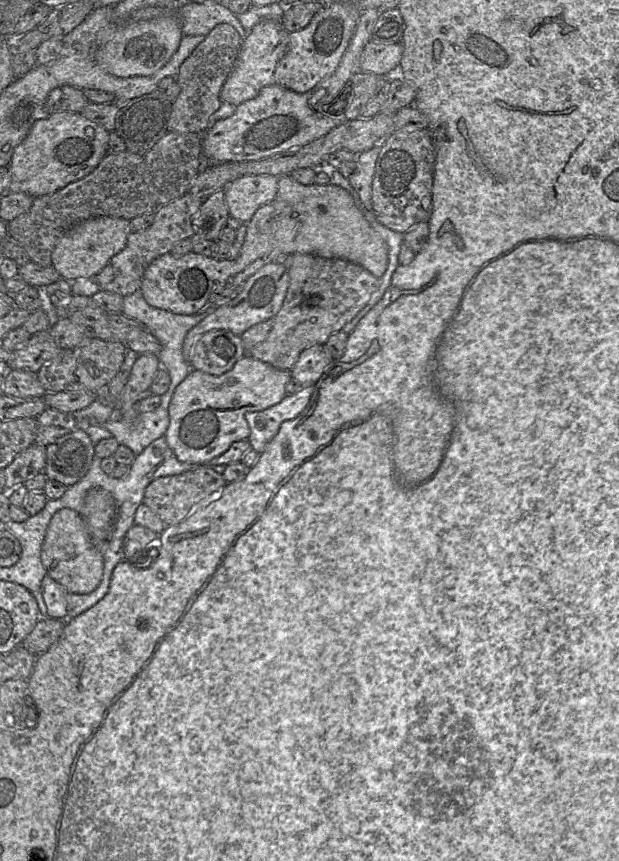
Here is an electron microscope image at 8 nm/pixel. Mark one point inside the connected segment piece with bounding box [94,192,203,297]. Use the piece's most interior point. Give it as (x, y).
(173, 221)

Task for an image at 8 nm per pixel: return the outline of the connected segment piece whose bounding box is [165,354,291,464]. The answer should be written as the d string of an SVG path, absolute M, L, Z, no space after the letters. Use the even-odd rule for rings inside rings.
M249 354L238 360L233 368L219 376L191 369L187 377L176 387L169 404L169 427L165 437L177 459L191 464L204 464L221 455L237 441L248 440L250 428L245 414L261 411L279 403L285 396L285 386L291 373L257 360Z

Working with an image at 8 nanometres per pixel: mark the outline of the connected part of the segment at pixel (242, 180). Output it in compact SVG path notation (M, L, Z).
M244 175L223 188L229 215L248 223L259 207L271 202L278 190L278 178L272 175Z

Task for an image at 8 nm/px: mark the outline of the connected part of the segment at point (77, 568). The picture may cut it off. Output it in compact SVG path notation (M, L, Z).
M70 509L58 510L50 520L41 550L48 576L75 594L89 594L100 584L104 563L81 515Z

